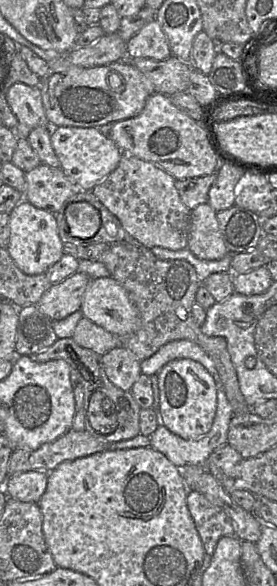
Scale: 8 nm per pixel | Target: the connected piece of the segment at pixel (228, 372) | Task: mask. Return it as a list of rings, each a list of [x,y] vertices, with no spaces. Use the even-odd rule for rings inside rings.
[[[78,190],[55,213],[55,218],[64,252],[78,260],[92,260],[103,263],[110,276],[125,288],[141,318],[139,330],[128,336],[119,337],[83,316],[77,323],[72,336],[78,345],[91,349],[99,355],[104,355],[114,348],[122,347],[130,350],[140,361],[143,361],[171,341],[189,340],[200,346],[214,362],[221,385],[232,406],[233,415],[242,415],[251,411],[240,390],[237,373],[227,350],[226,339],[205,335],[194,320],[192,306],[196,303],[196,292],[203,283],[199,280],[195,268],[189,262],[181,259],[163,260],[157,258],[149,248],[126,232],[118,218],[91,191]],[[81,201],[89,202],[99,210],[101,215],[100,228],[89,239],[72,237],[66,223],[65,209],[67,206],[72,202]]]

